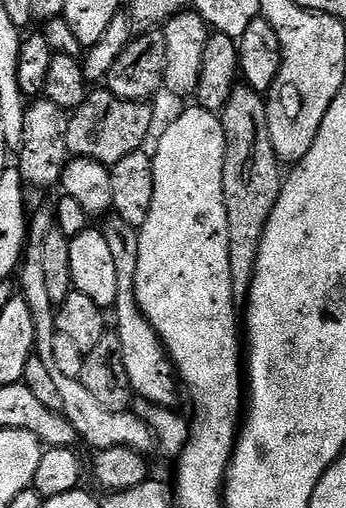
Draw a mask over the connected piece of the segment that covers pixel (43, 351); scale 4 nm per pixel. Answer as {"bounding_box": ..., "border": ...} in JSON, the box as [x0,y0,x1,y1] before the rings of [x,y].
{"bounding_box":[19,208,156,456],"border":[[[39,208],[30,215],[28,221],[28,237],[24,247],[24,255],[21,259],[19,267],[19,275],[21,274],[21,282],[19,281],[19,290],[22,299],[29,306],[30,313],[33,314],[34,324],[34,355],[37,356],[44,367],[48,369],[48,373],[52,377],[56,391],[60,393],[62,414],[66,417],[70,425],[78,432],[79,440],[87,442],[93,449],[99,451],[101,449],[111,449],[126,447],[130,450],[138,452],[140,455],[147,456],[149,452],[156,451],[156,439],[150,426],[143,422],[131,410],[126,412],[111,412],[105,410],[101,402],[85,389],[83,383],[79,380],[72,380],[62,374],[54,361],[54,339],[58,335],[56,326],[55,313],[56,305],[53,304],[52,298],[46,291],[46,279],[44,273],[44,256],[42,249],[45,237],[54,228],[54,211],[50,208]]]}

